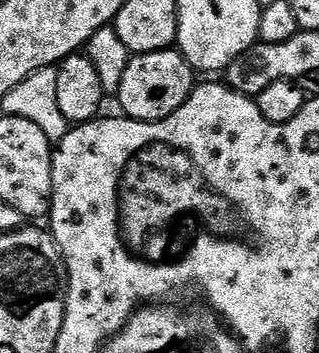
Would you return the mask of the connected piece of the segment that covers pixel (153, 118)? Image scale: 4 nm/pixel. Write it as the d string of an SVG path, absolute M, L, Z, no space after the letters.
M171 49L135 55L130 60L128 69L120 81L116 102L122 106L121 114L137 123L155 123L164 121L188 101L196 86L196 72L181 51Z

